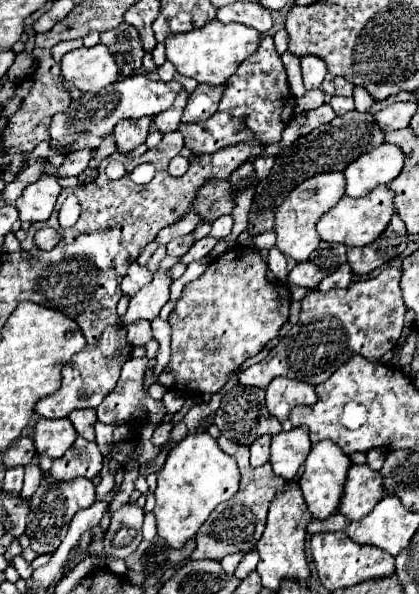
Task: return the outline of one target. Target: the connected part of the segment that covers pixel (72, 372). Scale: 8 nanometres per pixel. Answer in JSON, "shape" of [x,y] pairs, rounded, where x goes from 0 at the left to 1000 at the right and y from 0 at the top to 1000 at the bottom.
{"shape":[[[279,545],[251,552],[232,579],[203,582],[146,620],[146,633],[150,633],[146,653],[126,660],[117,670],[98,670],[84,684],[84,694],[93,694],[107,704],[160,704],[169,690],[232,687],[241,673],[274,653],[289,616],[313,603],[313,589],[317,586],[308,586],[308,576],[298,569],[298,552]]]}

